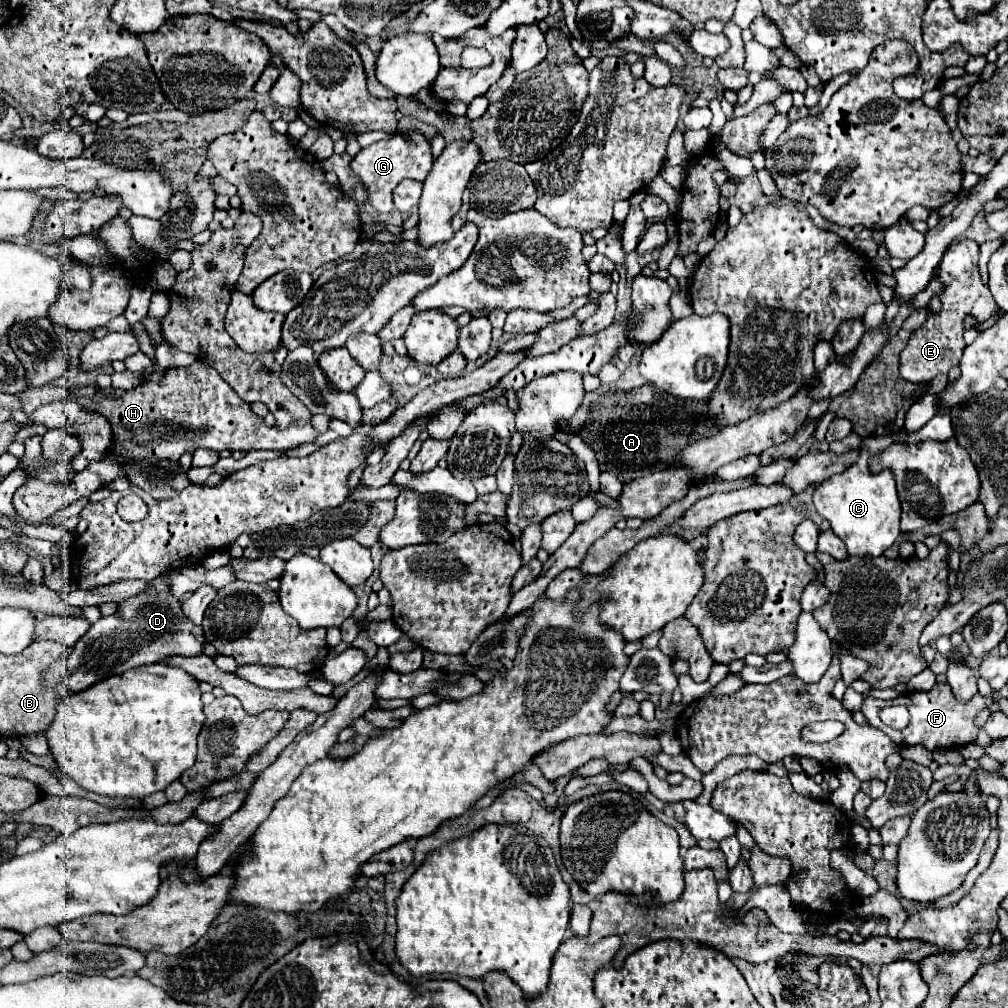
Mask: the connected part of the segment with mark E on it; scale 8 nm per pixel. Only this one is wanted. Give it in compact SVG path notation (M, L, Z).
M962 240L950 246L940 262L938 276L946 284L946 292L940 298L942 312L930 314L924 326L920 330L914 330L914 334L908 340L908 346L900 354L900 376L908 382L930 382L934 376L948 374L954 366L958 366L962 358L962 350L966 346L962 340L962 332L964 332L962 320L966 316L972 316L978 324L982 324L998 308L992 294L986 293L986 286L980 280L978 244L974 240Z

